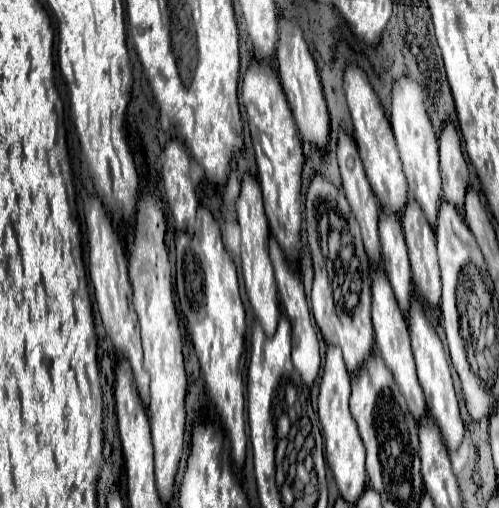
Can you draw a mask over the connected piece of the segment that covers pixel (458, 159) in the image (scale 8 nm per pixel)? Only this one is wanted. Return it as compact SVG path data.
M445 122L439 136L439 154L441 154L441 178L445 198L463 210L463 200L467 192L467 162L461 150L461 138L453 122Z

